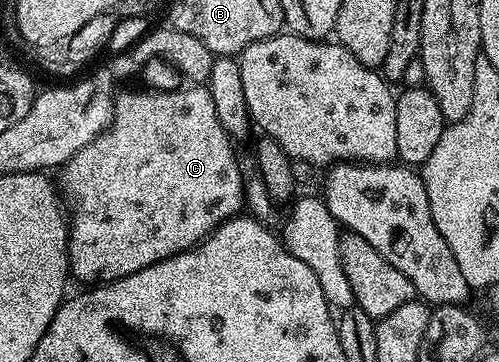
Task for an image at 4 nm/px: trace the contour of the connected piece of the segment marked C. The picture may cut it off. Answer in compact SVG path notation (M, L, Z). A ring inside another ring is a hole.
M186 85L183 91L138 91L135 95L119 94L114 101L114 119L109 127L102 131L80 153L76 153L60 168L62 183L60 195L68 208L68 226L70 228L70 273L82 285L101 285L115 283L117 279L128 277L132 273L140 273L140 269L148 269L148 265L156 265L156 261L164 261L181 251L207 239L221 223L235 218L238 210L243 210L246 198L246 183L242 179L242 167L238 164L238 155L234 152L231 136L226 134L220 125L220 117L216 117L216 108L212 97L205 86Z

